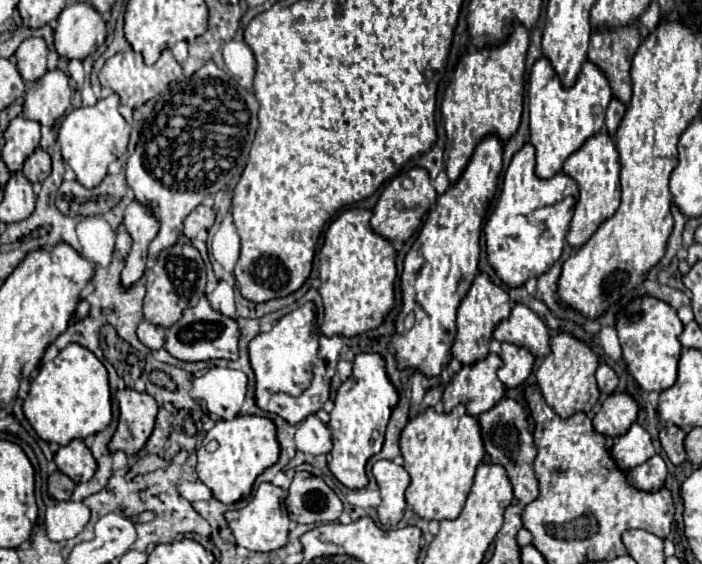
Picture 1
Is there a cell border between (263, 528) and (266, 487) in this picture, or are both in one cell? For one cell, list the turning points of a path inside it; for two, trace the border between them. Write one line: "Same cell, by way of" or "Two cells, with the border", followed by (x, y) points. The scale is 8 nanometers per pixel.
Same cell, by way of (262, 508)

